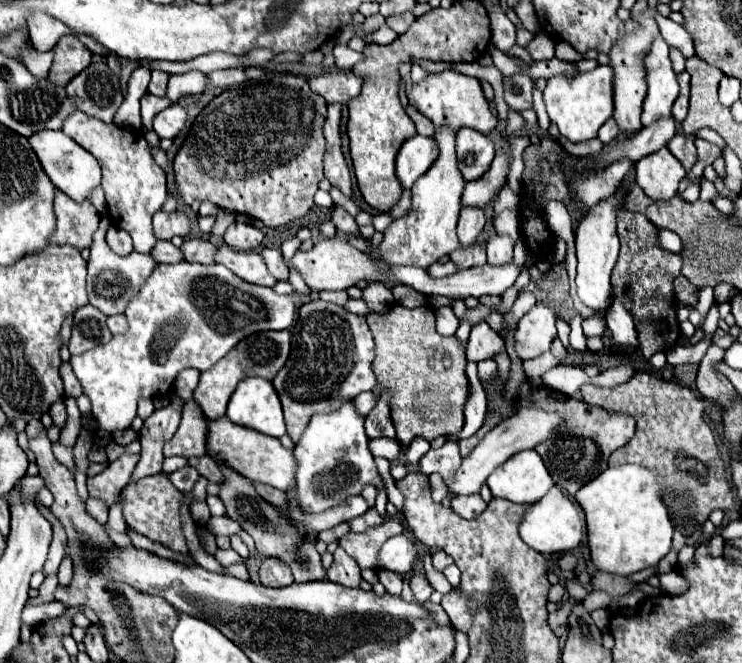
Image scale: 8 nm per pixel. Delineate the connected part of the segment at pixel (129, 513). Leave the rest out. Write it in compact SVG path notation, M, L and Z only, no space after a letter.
M164 473L146 477L144 481L136 481L136 485L128 483L124 493L124 519L128 527L138 531L140 535L158 541L174 551L188 553L186 539L182 533L182 521L180 521L180 503L182 503L182 493L170 483L170 479Z

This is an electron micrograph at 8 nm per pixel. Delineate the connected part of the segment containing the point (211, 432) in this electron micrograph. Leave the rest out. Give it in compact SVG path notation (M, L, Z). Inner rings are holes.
M226 417L220 421L208 421L208 451L216 453L218 457L224 457L232 469L238 469L238 473L244 473L244 477L272 485L280 491L294 491L296 489L296 457L292 449L282 447L282 443L274 437L256 433L252 429L244 429L240 425L232 425Z

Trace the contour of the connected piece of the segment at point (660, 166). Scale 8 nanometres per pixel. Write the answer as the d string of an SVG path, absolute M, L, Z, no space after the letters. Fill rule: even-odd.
M666 147L642 157L634 169L636 183L654 199L674 197L678 193L678 183L686 177L686 169Z

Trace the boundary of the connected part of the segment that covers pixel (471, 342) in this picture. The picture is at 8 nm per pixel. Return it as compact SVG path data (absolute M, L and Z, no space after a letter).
M478 323L476 327L472 327L466 347L468 361L492 359L496 353L500 353L500 349L504 349L504 339L486 323Z

